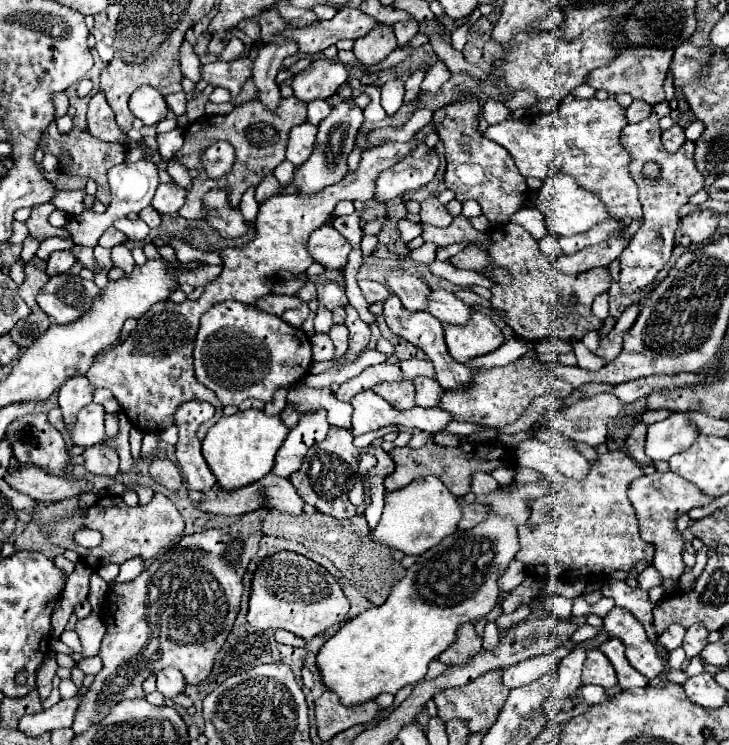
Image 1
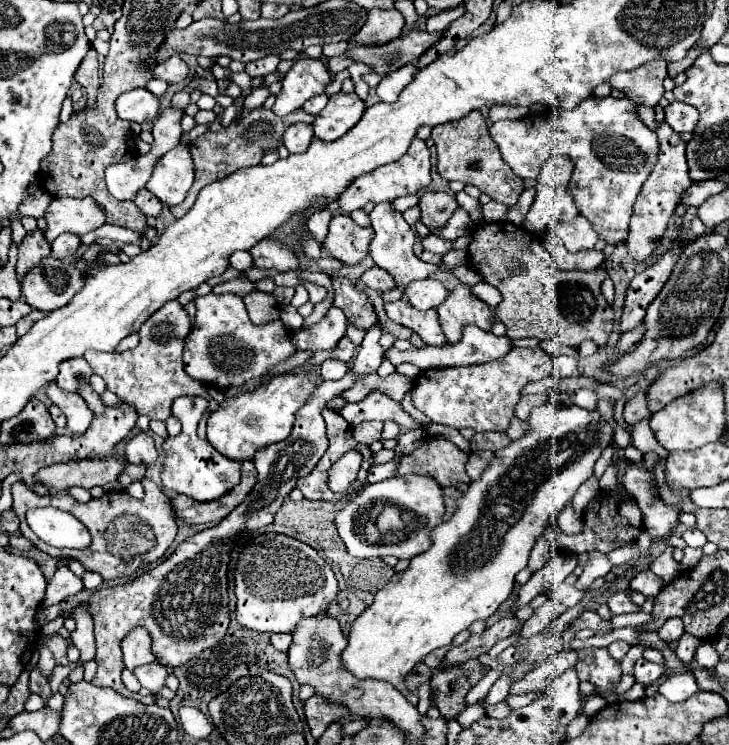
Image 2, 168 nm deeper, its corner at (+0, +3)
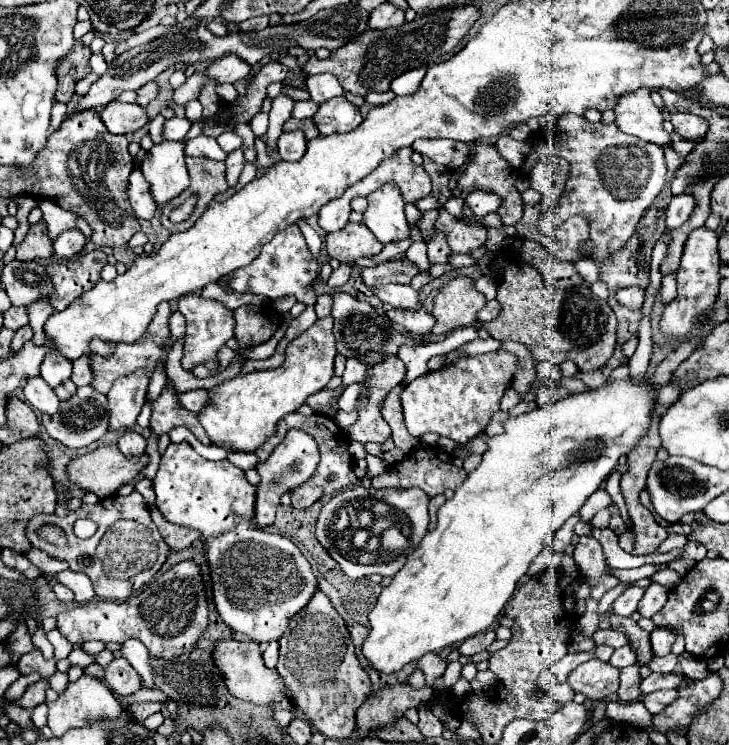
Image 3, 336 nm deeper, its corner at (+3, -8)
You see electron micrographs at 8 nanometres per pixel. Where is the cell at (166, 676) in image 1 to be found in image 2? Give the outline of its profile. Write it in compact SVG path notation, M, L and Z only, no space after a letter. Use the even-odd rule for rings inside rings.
M154 661L154 663L146 663L146 665L136 667L134 675L144 689L160 691L164 687L166 677L168 677L168 669L164 665L160 665L158 661Z

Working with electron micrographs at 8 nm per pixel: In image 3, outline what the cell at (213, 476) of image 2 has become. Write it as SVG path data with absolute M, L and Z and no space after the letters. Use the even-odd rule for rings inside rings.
M189 442L169 444L161 456L157 476L153 478L153 488L157 494L157 508L169 522L177 522L201 532L201 538L205 540L205 554L211 566L213 598L223 622L231 626L235 634L255 642L279 640L287 630L289 620L311 602L319 586L309 560L289 538L251 528L255 488L245 480L243 470L233 466L229 460L211 462L199 456Z

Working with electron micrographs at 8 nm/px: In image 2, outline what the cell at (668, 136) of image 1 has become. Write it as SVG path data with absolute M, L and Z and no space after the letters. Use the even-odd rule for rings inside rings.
M672 101L666 109L666 121L668 125L676 131L676 133L692 133L694 127L696 127L696 121L698 121L698 113L692 105L688 103L680 103L680 101Z

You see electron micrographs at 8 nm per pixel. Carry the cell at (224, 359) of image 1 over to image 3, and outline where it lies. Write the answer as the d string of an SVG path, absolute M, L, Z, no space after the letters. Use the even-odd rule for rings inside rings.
M189 294L189 296L179 300L179 312L185 316L185 322L187 322L187 336L185 336L185 348L183 348L181 366L191 372L197 366L205 366L207 360L215 360L217 362L217 372L221 372L223 366L219 364L217 354L219 354L221 346L225 346L225 342L235 336L233 310L225 308L217 300L205 300L199 294Z

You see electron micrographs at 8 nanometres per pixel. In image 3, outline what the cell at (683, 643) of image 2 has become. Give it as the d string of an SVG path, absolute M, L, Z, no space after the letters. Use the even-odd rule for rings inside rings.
M671 652L669 656L663 656L663 658L653 658L651 664L649 664L649 668L651 668L653 672L661 672L661 674L665 674L665 672L675 672L677 666L679 666L679 656L673 654L673 652Z

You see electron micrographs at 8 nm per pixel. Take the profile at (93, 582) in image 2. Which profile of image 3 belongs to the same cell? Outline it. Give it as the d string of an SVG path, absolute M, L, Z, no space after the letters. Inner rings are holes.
M63 570L63 572L55 574L55 576L57 576L57 580L61 584L65 584L69 590L73 590L75 600L79 604L85 604L85 602L89 602L95 596L91 580L85 574L79 574L79 572L73 572L73 570Z

